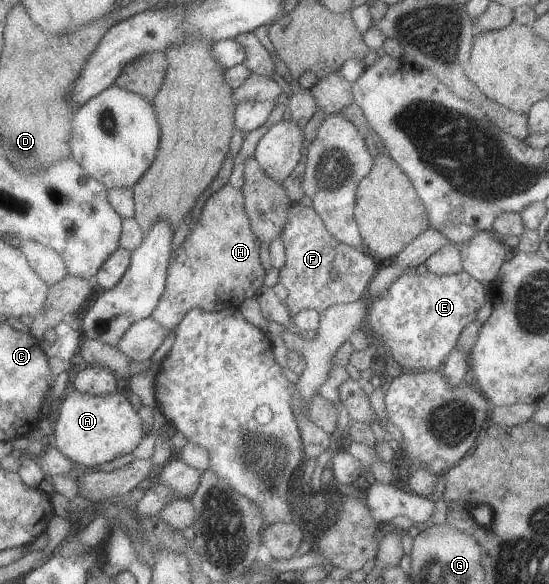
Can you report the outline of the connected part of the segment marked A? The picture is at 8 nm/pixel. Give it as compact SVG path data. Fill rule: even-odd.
M91 364L74 378L74 390L63 399L55 420L52 442L78 466L99 466L113 462L133 450L148 435L139 412L119 389L119 376L106 366Z

